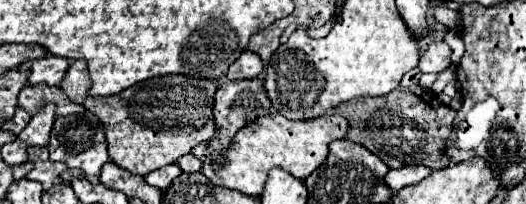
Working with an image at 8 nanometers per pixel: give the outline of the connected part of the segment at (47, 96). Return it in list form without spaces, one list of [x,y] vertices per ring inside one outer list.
[[[27,84],[21,94],[19,94],[19,104],[21,108],[29,110],[31,114],[35,114],[35,110],[39,110],[41,106],[45,106],[47,102],[53,102],[57,106],[57,116],[69,116],[69,114],[79,114],[85,110],[83,104],[75,104],[67,98],[67,94],[63,94],[63,90],[57,86],[47,86],[47,84],[37,84],[31,86]]]

